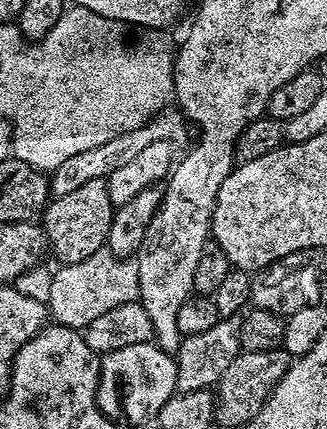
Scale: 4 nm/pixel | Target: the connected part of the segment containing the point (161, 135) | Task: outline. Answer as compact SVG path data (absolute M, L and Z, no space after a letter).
M166 109L159 113L151 122L146 123L138 130L125 131L117 138L107 142L106 145L88 149L77 156L70 157L59 166L50 179L50 191L54 197L65 196L74 193L79 187L86 185L87 181L107 180L110 173L120 169L127 162L131 162L134 157L146 149L149 144L156 141L167 141L173 146L180 147L188 139L188 125L183 114L176 109Z

